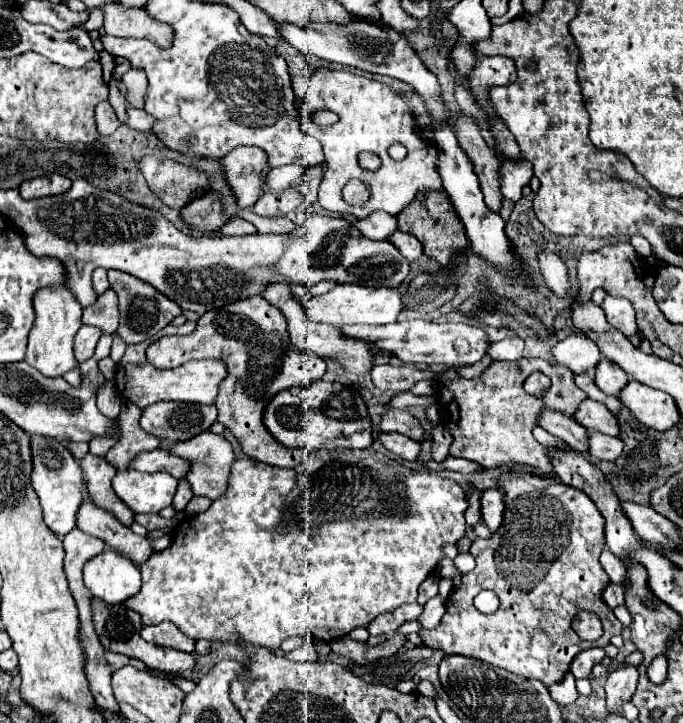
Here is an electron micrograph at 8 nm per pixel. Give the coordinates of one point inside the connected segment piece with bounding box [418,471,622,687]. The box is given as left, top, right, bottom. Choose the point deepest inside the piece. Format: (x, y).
(543, 562)

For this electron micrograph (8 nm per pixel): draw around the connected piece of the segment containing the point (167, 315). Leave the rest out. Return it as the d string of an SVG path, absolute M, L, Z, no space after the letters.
M108 269L108 281L110 281L110 287L120 297L122 321L120 321L120 327L118 327L118 335L126 343L142 343L142 341L154 337L174 317L178 317L182 313L182 309L180 309L180 305L176 305L176 301L170 301L158 289L154 289L152 285L148 285L146 281L140 281L138 277L134 277L130 273L124 273L124 271L118 271L118 269Z

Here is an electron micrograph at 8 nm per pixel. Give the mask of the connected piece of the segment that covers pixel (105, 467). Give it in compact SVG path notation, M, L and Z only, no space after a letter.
M86 455L82 461L82 471L84 471L84 481L88 487L90 499L102 507L108 509L122 525L132 525L134 523L134 513L122 503L122 499L114 493L110 479L116 475L116 467L106 461L106 457L96 457L96 455Z

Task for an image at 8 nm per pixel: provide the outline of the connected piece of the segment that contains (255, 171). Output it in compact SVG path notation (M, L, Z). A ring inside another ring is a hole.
M238 147L222 157L222 167L240 207L254 207L264 193L264 177L268 169L268 155L258 147Z

